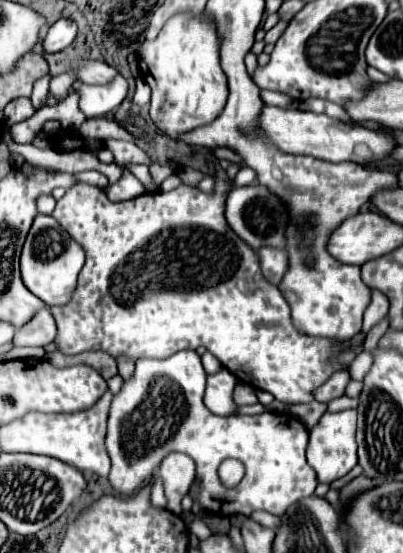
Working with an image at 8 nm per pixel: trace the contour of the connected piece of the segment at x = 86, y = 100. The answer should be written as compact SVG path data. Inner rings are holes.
M120 73L106 85L82 85L78 89L82 113L88 119L112 113L125 99L128 87L127 80Z

